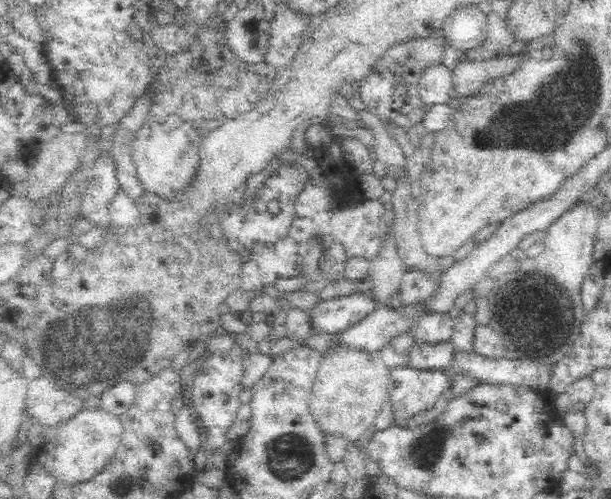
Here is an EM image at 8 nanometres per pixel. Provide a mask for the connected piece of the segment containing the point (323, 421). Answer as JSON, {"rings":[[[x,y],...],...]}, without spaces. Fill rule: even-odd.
{"rings":[[[337,349],[329,354],[326,354],[323,358],[321,358],[321,362],[318,368],[318,373],[316,379],[314,380],[312,389],[310,390],[310,398],[306,401],[309,407],[309,412],[318,428],[320,428],[321,432],[331,433],[336,437],[344,437],[344,439],[348,439],[348,442],[356,442],[359,439],[366,438],[370,434],[370,429],[372,429],[372,423],[378,423],[378,421],[374,421],[376,417],[378,417],[378,411],[380,411],[380,407],[384,405],[386,407],[386,399],[388,397],[388,385],[389,385],[389,369],[384,365],[384,362],[378,357],[378,353],[369,354],[365,351],[356,351],[352,349]]]}

